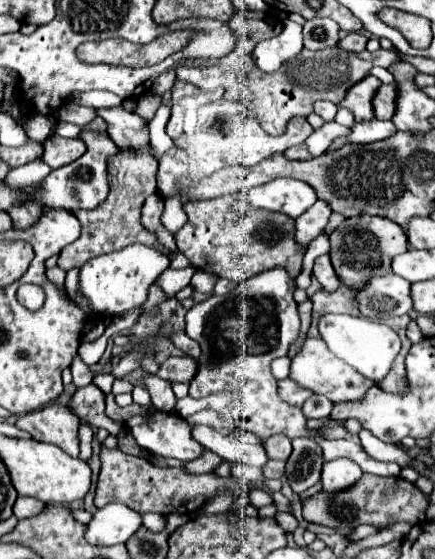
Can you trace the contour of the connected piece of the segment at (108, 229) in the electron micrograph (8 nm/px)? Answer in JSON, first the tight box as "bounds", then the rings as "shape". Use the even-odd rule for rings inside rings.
{"bounds":[58,147,168,271],"shape":[[[144,147],[142,151],[132,151],[132,149],[120,149],[116,155],[108,159],[108,183],[110,183],[110,193],[104,203],[100,203],[96,209],[90,211],[76,211],[78,221],[82,223],[82,235],[66,245],[60,255],[58,255],[58,267],[64,271],[70,269],[80,269],[90,257],[98,257],[104,253],[120,251],[132,243],[140,245],[150,245],[168,255],[168,249],[160,245],[158,237],[150,233],[140,217],[142,217],[142,205],[148,195],[156,193],[156,171],[158,171],[158,159],[152,155],[152,147]]]}

